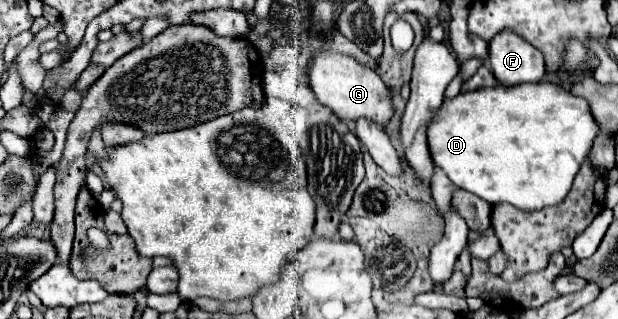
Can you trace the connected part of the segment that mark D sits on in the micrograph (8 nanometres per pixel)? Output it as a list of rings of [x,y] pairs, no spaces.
[[[552,82],[518,84],[510,88],[494,86],[458,94],[436,110],[428,126],[428,146],[432,160],[458,188],[480,196],[488,204],[508,202],[524,212],[548,208],[564,200],[596,136],[598,124],[592,120],[588,102],[584,98],[572,96],[572,92]]]

